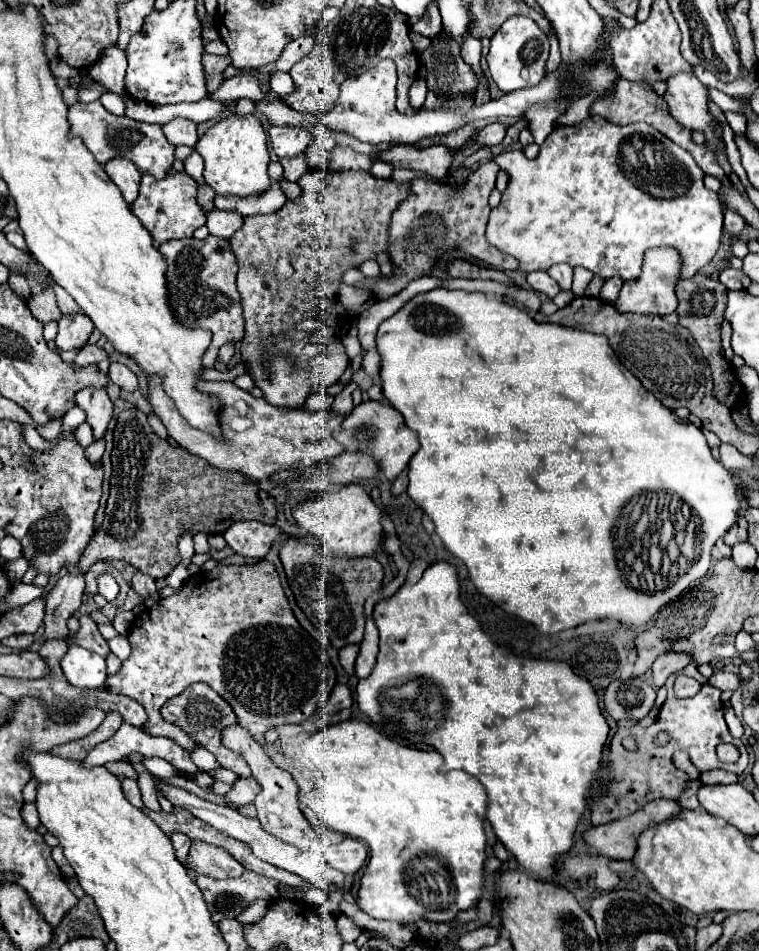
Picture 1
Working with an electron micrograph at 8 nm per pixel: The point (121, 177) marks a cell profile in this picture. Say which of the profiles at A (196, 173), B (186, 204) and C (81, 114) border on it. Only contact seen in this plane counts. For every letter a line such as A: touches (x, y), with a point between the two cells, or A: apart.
A: apart
B: touches (138, 189)
C: touches (128, 159)

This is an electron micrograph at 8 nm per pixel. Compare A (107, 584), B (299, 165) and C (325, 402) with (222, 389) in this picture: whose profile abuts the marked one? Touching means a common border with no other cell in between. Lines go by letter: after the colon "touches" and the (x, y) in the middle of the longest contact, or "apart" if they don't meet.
A: apart
B: apart
C: touches (315, 413)

